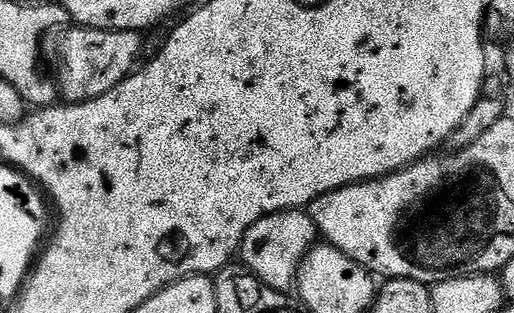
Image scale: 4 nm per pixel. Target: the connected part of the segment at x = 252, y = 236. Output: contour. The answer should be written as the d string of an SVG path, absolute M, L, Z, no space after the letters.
M307 211L275 212L254 222L254 226L246 230L238 256L244 259L243 267L257 276L267 288L287 293L295 285L301 262L317 240L316 224Z

